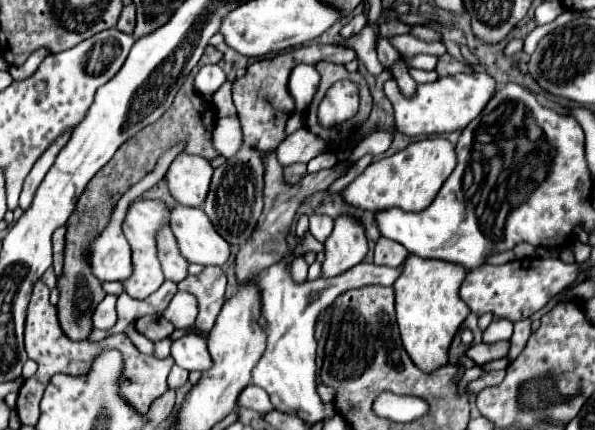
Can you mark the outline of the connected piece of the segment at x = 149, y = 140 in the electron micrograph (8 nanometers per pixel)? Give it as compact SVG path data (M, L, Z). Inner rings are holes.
M186 77L186 81L182 83L182 87L176 93L174 103L170 105L170 109L162 115L162 119L158 119L156 123L144 127L142 131L138 131L138 135L134 135L134 139L128 139L114 155L114 159L110 159L110 163L106 163L106 167L102 167L94 179L90 179L90 183L86 185L84 195L80 195L74 213L68 217L66 221L66 255L64 255L64 275L58 279L58 291L60 291L60 301L58 301L58 319L60 319L60 327L62 331L68 335L68 339L72 341L84 341L90 337L92 333L92 313L96 309L96 305L104 299L104 291L102 291L102 283L98 279L94 279L90 265L86 263L86 243L90 243L90 239L94 239L94 235L98 235L98 231L102 231L102 227L106 227L118 199L134 185L138 183L144 175L148 175L156 161L160 159L160 155L164 151L168 151L172 145L176 143L186 143L184 153L196 153L202 155L206 159L216 157L216 149L210 143L212 131L214 131L214 123L216 123L216 111L214 107L204 101L192 87L192 77Z

